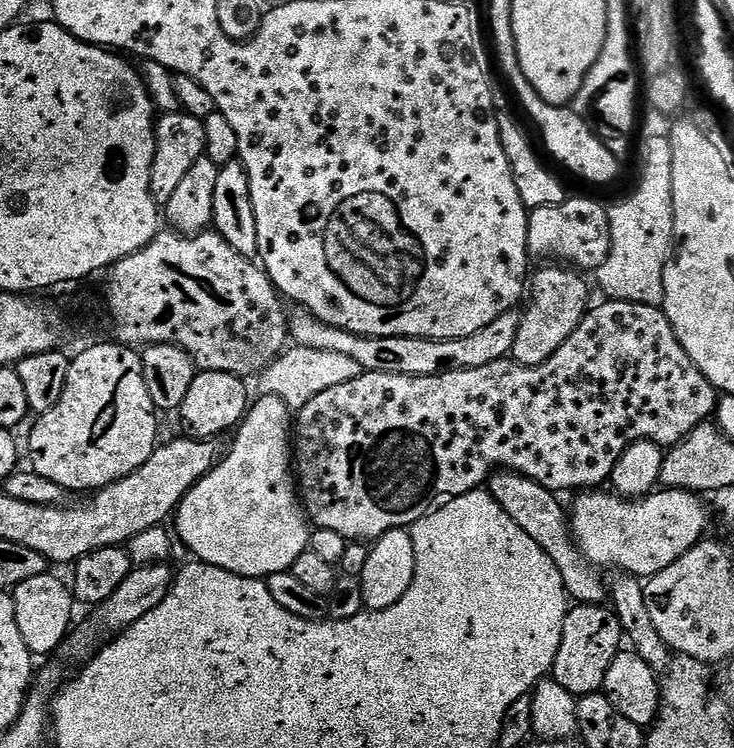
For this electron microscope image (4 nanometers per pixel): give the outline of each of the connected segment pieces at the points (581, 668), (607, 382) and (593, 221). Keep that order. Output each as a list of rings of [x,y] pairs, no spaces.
[[[576,604],[569,607],[562,630],[562,642],[552,663],[551,679],[556,680],[558,686],[566,686],[566,690],[570,690],[570,694],[577,698],[600,692],[604,687],[606,670],[610,670],[610,662],[614,662],[616,655],[622,651],[620,640],[624,639],[620,620],[611,607],[598,604]]]
[[[605,299],[603,303],[585,312],[582,322],[573,330],[570,338],[566,338],[564,345],[546,362],[533,368],[505,358],[490,366],[444,372],[441,376],[407,376],[361,371],[358,378],[342,382],[342,386],[333,386],[323,394],[318,394],[318,398],[306,402],[306,406],[299,409],[294,420],[294,476],[298,481],[298,495],[307,519],[316,528],[338,530],[338,534],[342,534],[346,541],[374,542],[390,530],[408,528],[414,521],[427,516],[434,507],[432,499],[435,496],[451,498],[477,491],[481,486],[487,485],[489,476],[497,470],[516,472],[557,494],[596,490],[611,481],[614,466],[618,458],[622,458],[628,445],[639,440],[652,440],[661,446],[671,446],[686,438],[690,430],[705,423],[715,413],[718,403],[716,387],[704,377],[698,366],[694,366],[690,354],[686,354],[686,350],[678,342],[663,307],[610,299]]]
[[[588,196],[565,198],[558,206],[542,206],[529,211],[528,255],[544,260],[540,262],[551,261],[548,260],[551,256],[557,256],[560,259],[557,261],[592,274],[606,262],[611,245],[607,207]]]

